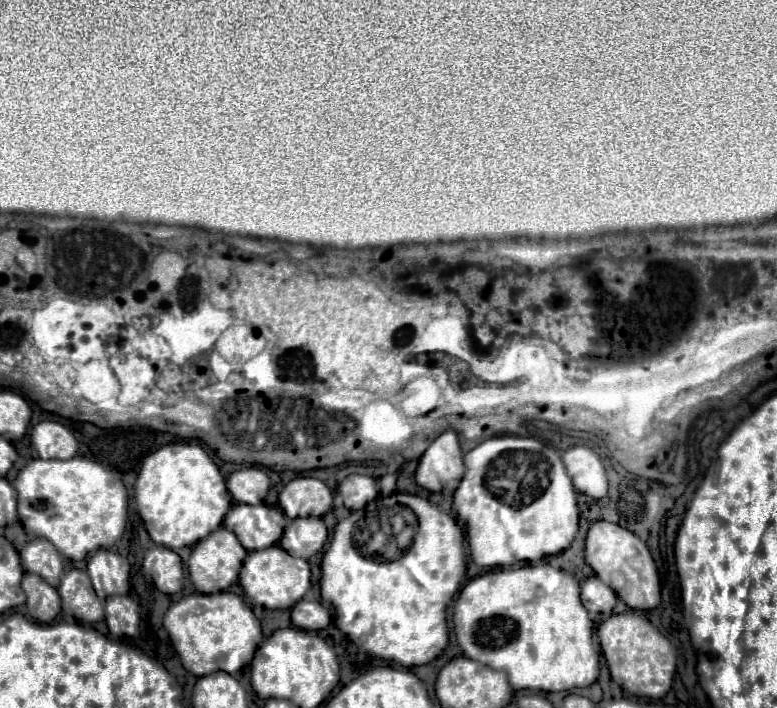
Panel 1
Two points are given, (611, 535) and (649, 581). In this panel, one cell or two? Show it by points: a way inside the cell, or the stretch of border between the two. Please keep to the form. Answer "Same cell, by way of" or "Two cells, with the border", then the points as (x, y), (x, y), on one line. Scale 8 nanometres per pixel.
Same cell, by way of (640, 546)

